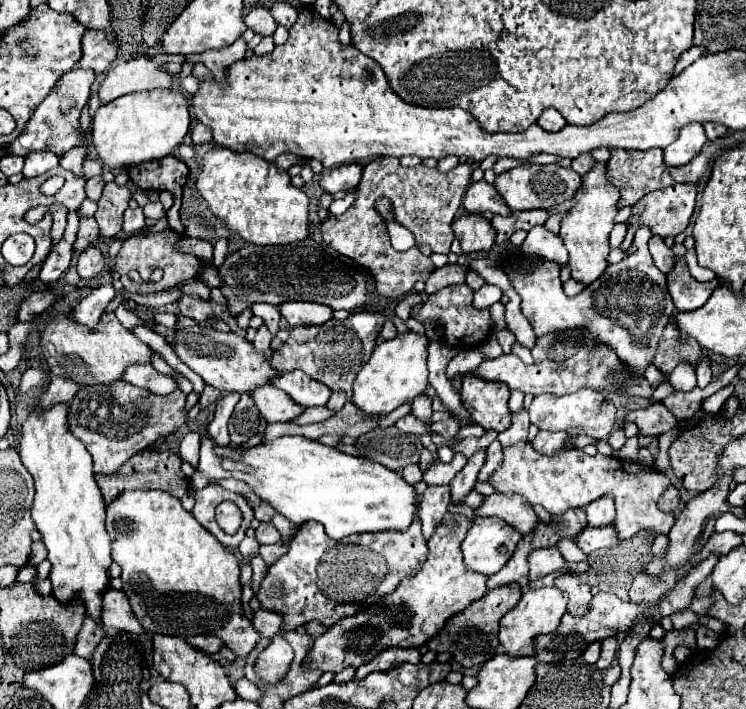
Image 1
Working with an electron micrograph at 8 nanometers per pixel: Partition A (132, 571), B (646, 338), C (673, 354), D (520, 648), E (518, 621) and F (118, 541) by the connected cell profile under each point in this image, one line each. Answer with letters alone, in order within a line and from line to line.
A F
B
C
D E

